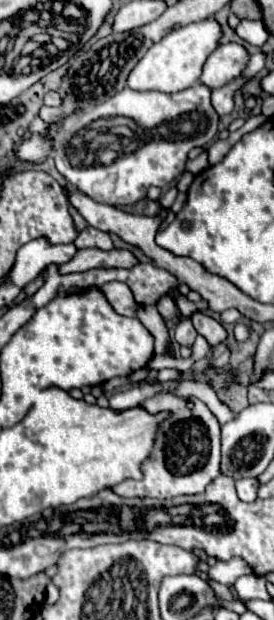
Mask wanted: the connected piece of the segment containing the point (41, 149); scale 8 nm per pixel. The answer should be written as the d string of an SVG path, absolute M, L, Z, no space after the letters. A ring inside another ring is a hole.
M36 117L34 121L32 121L32 125L30 125L30 131L32 131L32 135L30 135L30 139L28 141L24 141L20 147L18 147L18 157L20 159L24 159L24 161L36 161L36 163L40 163L40 161L44 161L48 155L50 155L50 151L52 151L52 141L50 139L46 139L46 123L40 119L40 117Z

